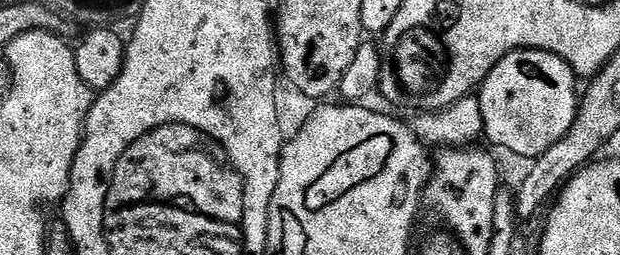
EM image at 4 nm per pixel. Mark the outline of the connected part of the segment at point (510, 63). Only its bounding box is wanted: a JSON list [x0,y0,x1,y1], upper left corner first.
[477,50,580,160]

